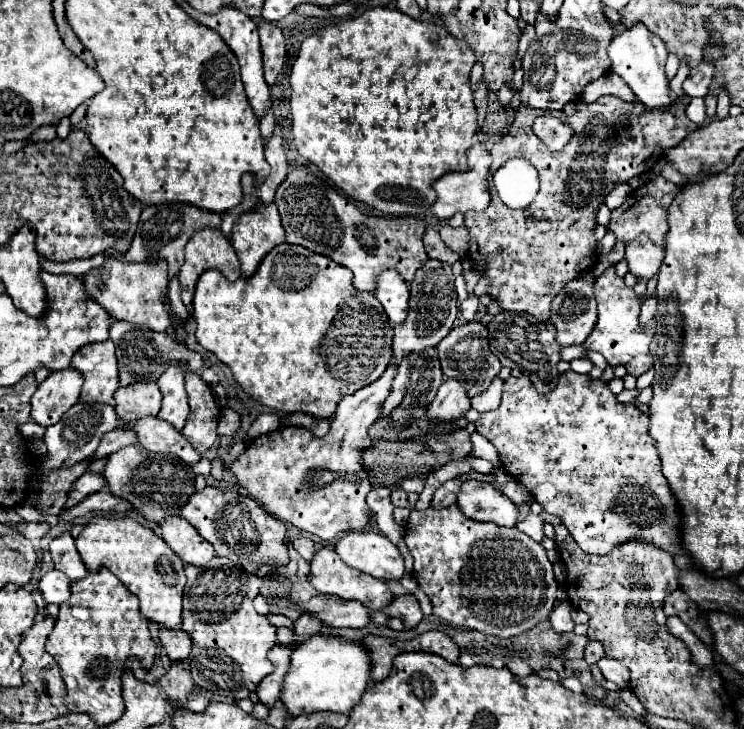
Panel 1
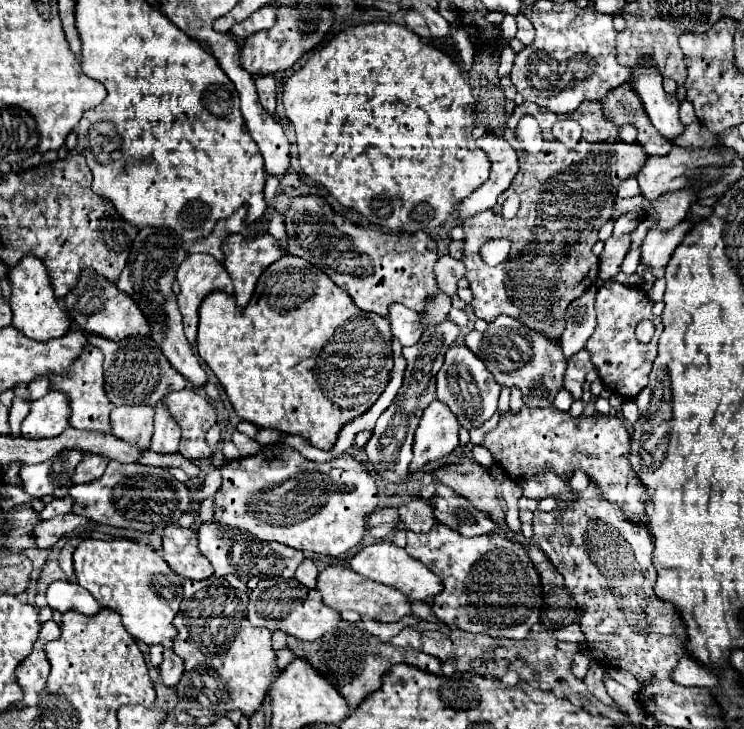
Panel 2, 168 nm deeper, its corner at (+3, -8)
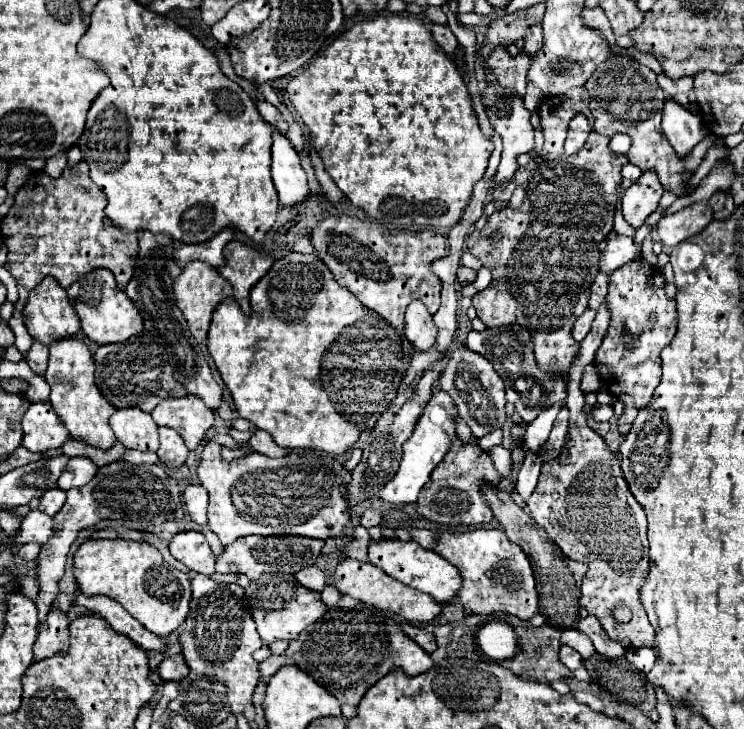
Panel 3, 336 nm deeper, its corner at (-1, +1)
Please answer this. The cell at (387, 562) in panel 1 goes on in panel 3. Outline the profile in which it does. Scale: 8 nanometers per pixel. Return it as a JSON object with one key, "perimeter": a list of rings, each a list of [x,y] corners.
{"perimeter":[[[380,540],[378,544],[370,544],[368,560],[382,568],[388,576],[396,578],[398,582],[416,588],[420,592],[430,594],[440,604],[450,604],[460,590],[460,572],[454,564],[444,560],[438,552],[422,548],[418,542],[402,542],[402,540]]]}

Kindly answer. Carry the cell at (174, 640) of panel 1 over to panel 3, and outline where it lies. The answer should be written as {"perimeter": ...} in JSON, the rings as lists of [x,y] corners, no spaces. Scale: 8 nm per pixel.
{"perimeter":[[[174,654],[168,656],[160,666],[158,666],[158,674],[162,676],[162,680],[172,680],[172,682],[180,682],[182,678],[188,676],[188,666],[184,662],[182,654]]]}

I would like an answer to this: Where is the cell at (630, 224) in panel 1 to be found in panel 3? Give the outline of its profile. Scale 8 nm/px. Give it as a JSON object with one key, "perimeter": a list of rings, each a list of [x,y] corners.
{"perimeter":[[[610,52],[608,62],[600,64],[600,68],[596,68],[596,72],[590,76],[588,84],[584,84],[588,94],[590,94],[590,112],[596,118],[594,130],[612,138],[614,134],[628,134],[632,138],[632,146],[626,154],[629,162],[637,165],[642,171],[656,170],[656,174],[660,176],[661,184],[664,184],[666,190],[674,192],[676,196],[684,194],[684,186],[686,182],[682,182],[680,174],[684,170],[696,172],[702,158],[706,156],[708,148],[718,140],[714,134],[706,136],[690,154],[690,158],[686,158],[684,162],[680,162],[672,150],[672,146],[668,144],[664,130],[660,126],[662,122],[662,108],[664,108],[664,90],[658,86],[656,82],[656,74],[632,60],[626,54],[614,54]]]}

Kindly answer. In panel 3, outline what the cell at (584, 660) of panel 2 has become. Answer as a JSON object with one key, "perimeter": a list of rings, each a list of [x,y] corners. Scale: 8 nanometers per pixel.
{"perimeter":[[[560,646],[560,660],[564,666],[568,666],[570,670],[576,670],[576,668],[582,668],[582,656],[572,650],[570,646]]]}

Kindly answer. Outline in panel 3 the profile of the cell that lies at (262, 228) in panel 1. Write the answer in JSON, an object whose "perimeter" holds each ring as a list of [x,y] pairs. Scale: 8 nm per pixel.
{"perimeter":[[[230,242],[224,248],[226,266],[220,268],[220,276],[232,284],[234,300],[240,304],[244,314],[250,314],[250,288],[270,270],[272,258],[240,242]]]}

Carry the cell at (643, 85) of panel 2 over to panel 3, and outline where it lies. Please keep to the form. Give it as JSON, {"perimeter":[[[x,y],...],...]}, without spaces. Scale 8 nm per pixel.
{"perimeter":[[[668,100],[664,102],[664,118],[662,118],[662,128],[666,132],[668,142],[672,144],[674,152],[678,158],[686,158],[692,148],[708,134],[704,128],[700,116],[690,114],[688,108]]]}

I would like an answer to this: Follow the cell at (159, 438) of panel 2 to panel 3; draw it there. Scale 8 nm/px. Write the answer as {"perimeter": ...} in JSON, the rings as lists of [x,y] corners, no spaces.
{"perimeter":[[[158,428],[158,430],[160,430],[160,450],[158,450],[160,462],[170,468],[182,466],[190,454],[184,440],[172,428]]]}

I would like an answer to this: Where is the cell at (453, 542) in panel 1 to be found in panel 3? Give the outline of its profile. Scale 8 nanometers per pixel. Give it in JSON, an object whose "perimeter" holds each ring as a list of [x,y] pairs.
{"perimeter":[[[472,528],[460,534],[440,532],[440,542],[434,550],[460,570],[464,584],[458,600],[466,606],[466,610],[482,616],[506,612],[520,620],[528,620],[538,612],[538,592],[530,560],[502,530]]]}

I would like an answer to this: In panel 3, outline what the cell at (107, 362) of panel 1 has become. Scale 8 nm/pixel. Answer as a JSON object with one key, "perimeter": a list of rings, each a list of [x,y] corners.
{"perimeter":[[[76,338],[54,342],[50,346],[50,362],[44,378],[52,388],[52,394],[50,394],[52,408],[58,414],[60,422],[68,428],[70,438],[84,442],[92,448],[110,450],[116,442],[108,426],[108,418],[112,416],[114,408],[112,404],[108,404],[108,400],[104,400],[104,396],[94,384],[94,360],[90,356],[88,346]]]}

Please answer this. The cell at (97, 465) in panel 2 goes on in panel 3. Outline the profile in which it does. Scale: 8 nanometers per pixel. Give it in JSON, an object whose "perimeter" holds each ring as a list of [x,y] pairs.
{"perimeter":[[[70,458],[56,486],[60,486],[60,490],[66,490],[66,492],[70,488],[82,488],[94,478],[96,470],[98,466],[90,458]]]}

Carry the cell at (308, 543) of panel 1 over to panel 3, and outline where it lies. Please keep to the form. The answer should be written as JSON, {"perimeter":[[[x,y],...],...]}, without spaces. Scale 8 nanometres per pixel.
{"perimeter":[[[308,566],[300,572],[296,572],[296,580],[298,580],[298,584],[302,584],[304,588],[308,588],[312,592],[322,592],[322,588],[326,584],[326,576],[318,566]]]}

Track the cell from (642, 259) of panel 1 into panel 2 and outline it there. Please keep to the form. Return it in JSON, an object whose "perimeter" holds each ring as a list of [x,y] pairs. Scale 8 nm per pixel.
{"perimeter":[[[682,221],[676,229],[648,231],[648,235],[640,247],[640,263],[650,271],[664,269],[676,249],[676,245],[684,239],[684,235],[688,233],[690,227],[692,227],[692,221]]]}

